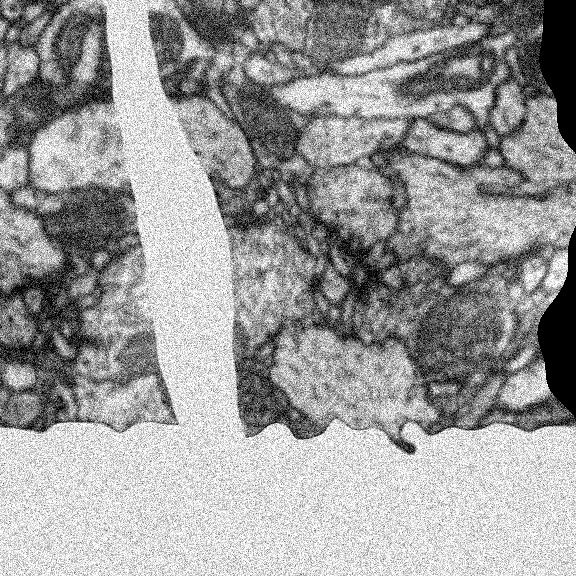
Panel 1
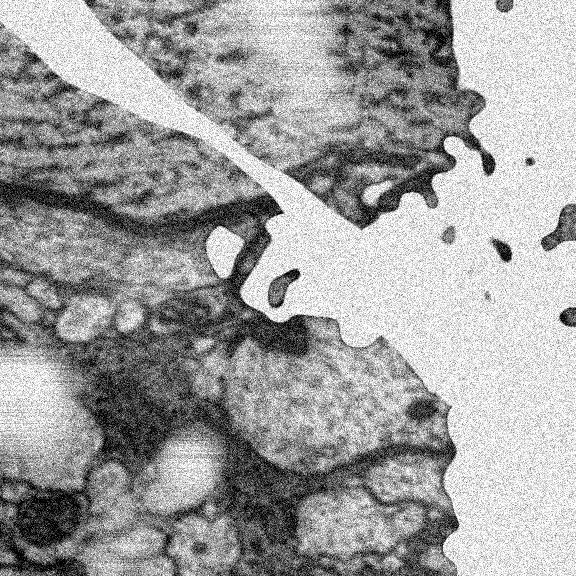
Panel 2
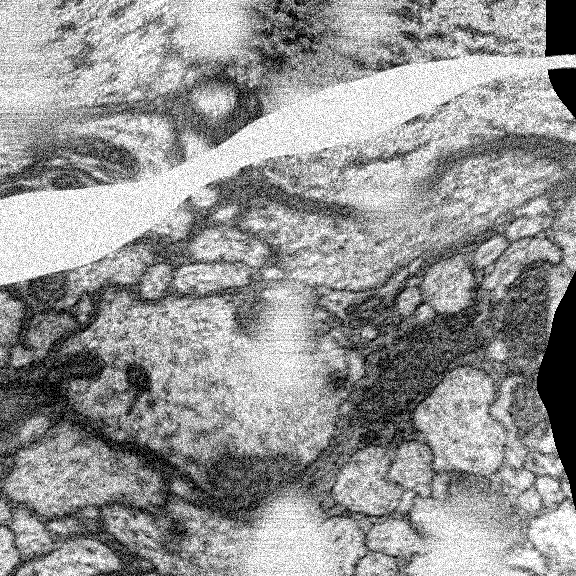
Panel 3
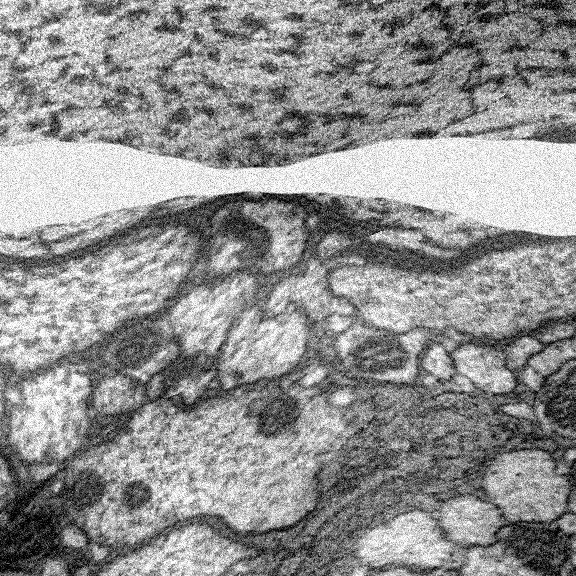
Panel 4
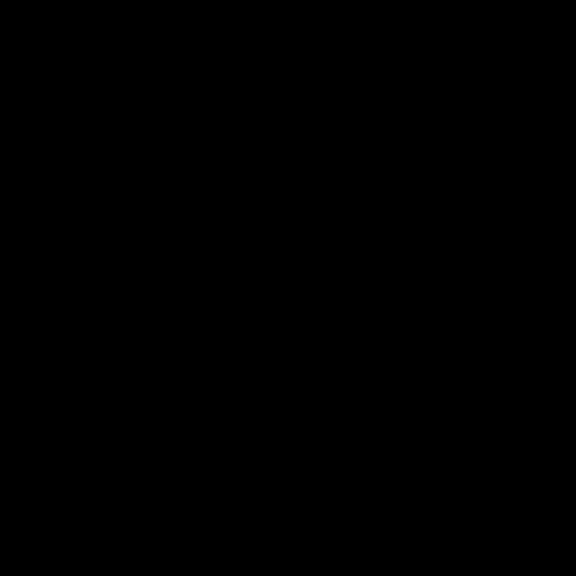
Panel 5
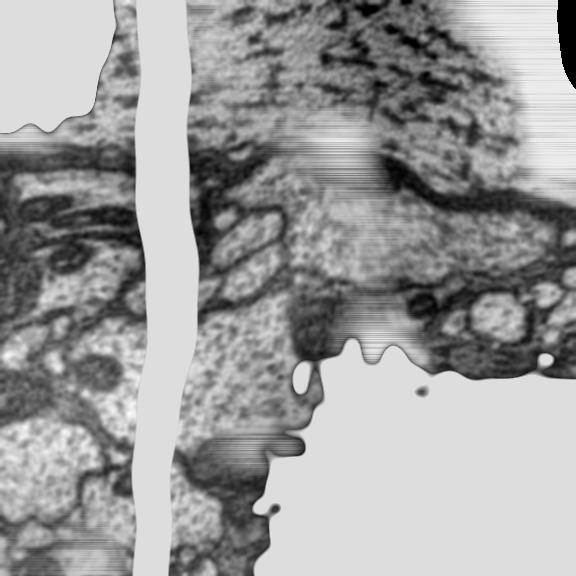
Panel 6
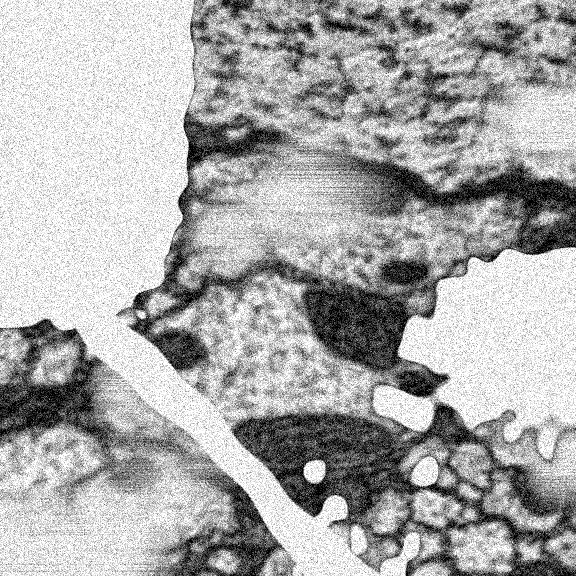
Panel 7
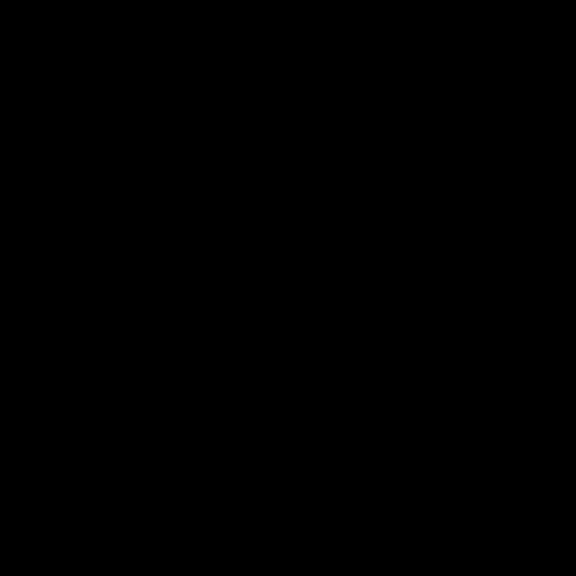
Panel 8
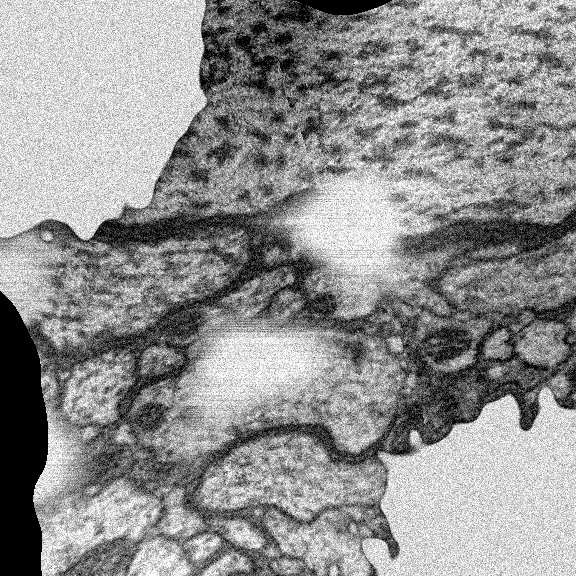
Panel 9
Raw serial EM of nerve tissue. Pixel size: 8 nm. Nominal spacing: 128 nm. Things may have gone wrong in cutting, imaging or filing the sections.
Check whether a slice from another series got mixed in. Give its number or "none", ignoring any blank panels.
1

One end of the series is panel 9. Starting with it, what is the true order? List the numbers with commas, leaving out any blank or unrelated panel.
9, 4, 2, 3, 6, 7

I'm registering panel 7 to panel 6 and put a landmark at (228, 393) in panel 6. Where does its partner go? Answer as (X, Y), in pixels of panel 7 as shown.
(259, 370)

